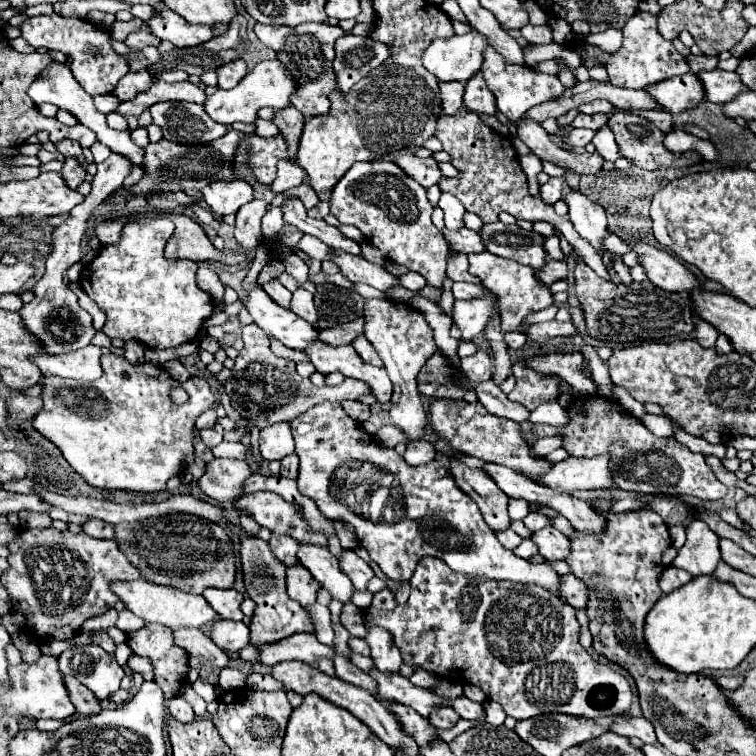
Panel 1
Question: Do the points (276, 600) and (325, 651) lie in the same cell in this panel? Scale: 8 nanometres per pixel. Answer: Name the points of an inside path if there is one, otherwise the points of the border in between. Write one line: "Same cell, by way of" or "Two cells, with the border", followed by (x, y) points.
Two cells, with the border (259, 648), (265, 645), (278, 643), (279, 641), (282, 641), (283, 639), (286, 639), (287, 637), (294, 635), (295, 633), (315, 634)

